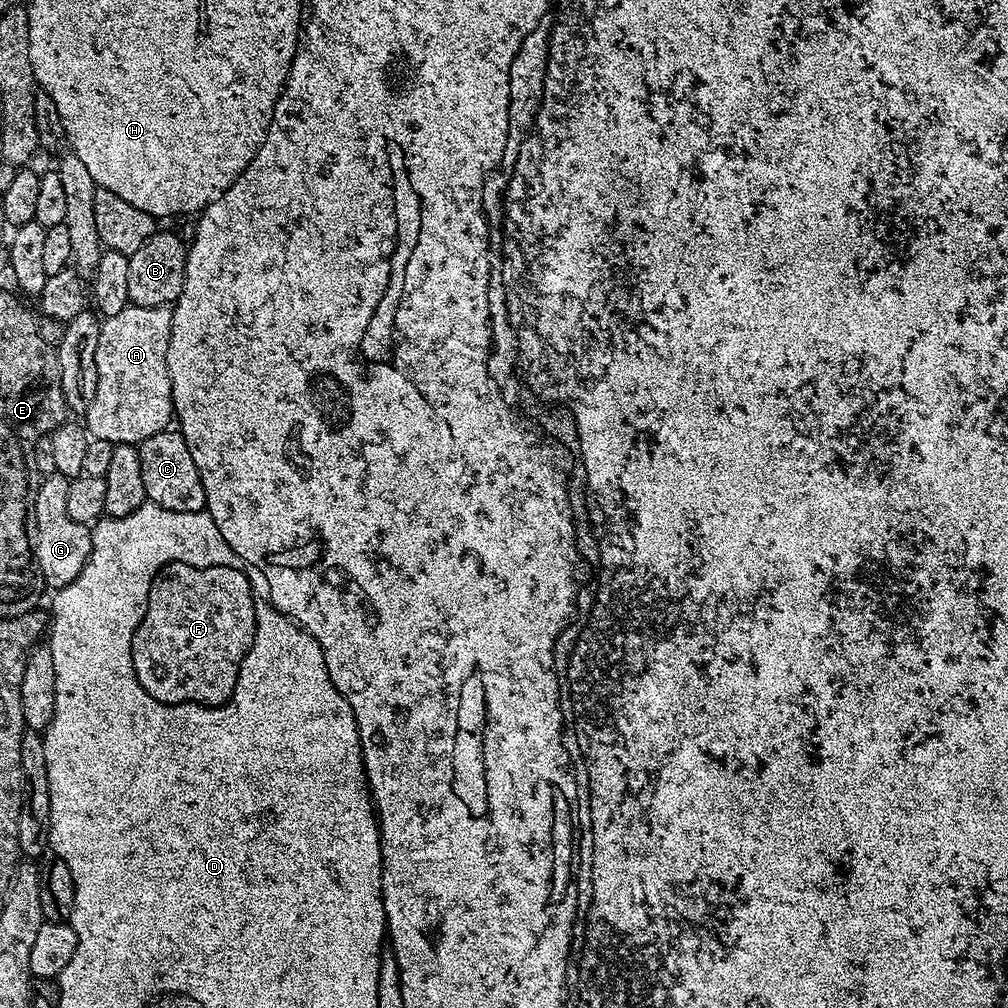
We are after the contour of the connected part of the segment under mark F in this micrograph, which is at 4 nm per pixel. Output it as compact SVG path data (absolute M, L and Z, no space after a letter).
M170 563L153 578L147 608L131 640L132 665L139 684L163 704L204 704L220 707L237 685L238 670L256 637L256 610L249 578L234 564Z

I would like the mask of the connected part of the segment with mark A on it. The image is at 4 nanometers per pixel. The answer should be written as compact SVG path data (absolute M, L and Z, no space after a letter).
M129 303L127 308L118 310L118 314L103 317L96 351L98 386L94 402L90 402L86 413L86 431L91 439L105 440L113 446L117 444L138 446L146 438L165 431L173 423L172 383L166 362L171 333L172 308L169 305L138 306Z

